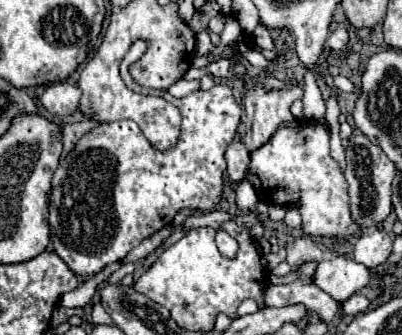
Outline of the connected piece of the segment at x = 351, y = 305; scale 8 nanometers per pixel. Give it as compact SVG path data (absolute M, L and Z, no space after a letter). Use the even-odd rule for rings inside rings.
M356 293L356 295L352 295L352 297L342 305L342 309L344 309L344 313L356 315L356 313L364 313L364 311L368 311L370 305L372 305L372 301L370 301L368 297Z

